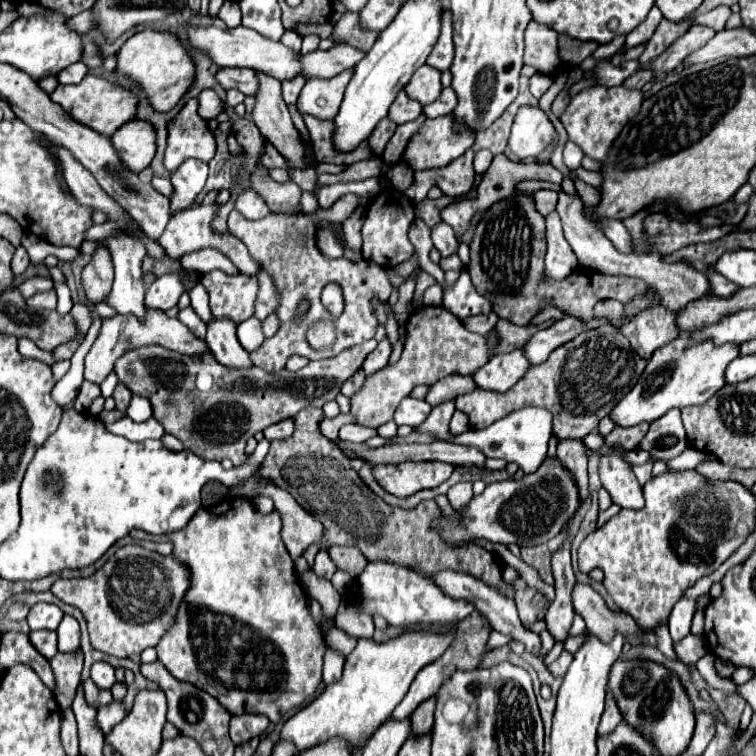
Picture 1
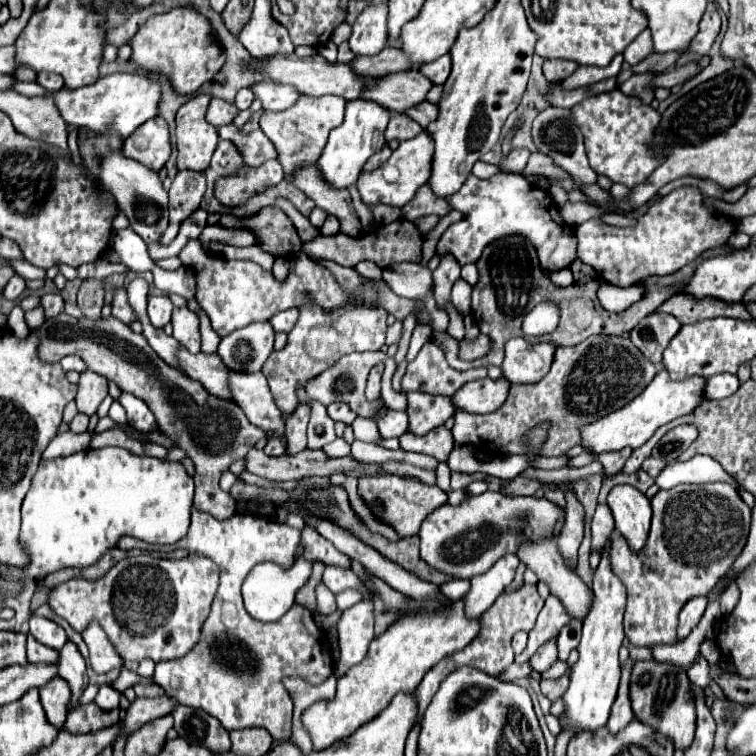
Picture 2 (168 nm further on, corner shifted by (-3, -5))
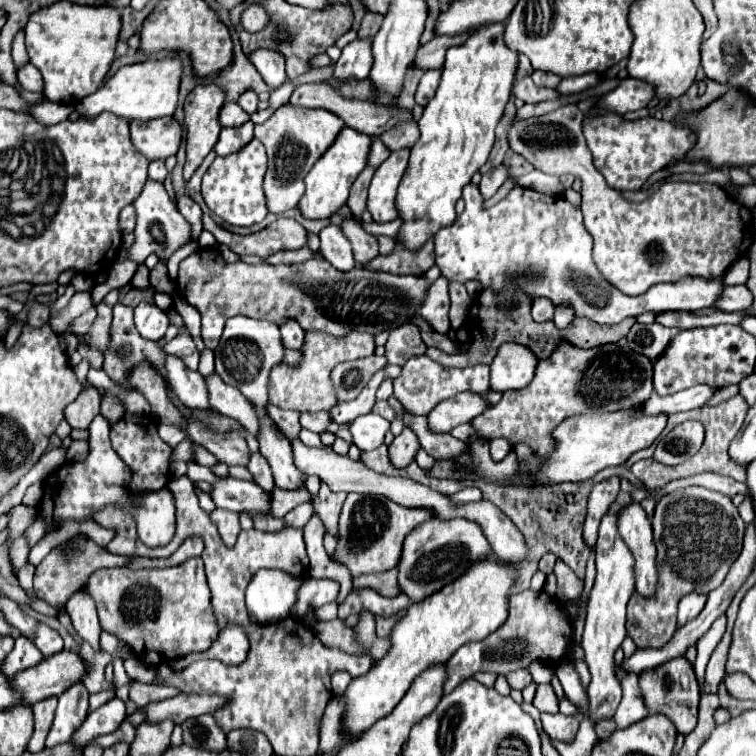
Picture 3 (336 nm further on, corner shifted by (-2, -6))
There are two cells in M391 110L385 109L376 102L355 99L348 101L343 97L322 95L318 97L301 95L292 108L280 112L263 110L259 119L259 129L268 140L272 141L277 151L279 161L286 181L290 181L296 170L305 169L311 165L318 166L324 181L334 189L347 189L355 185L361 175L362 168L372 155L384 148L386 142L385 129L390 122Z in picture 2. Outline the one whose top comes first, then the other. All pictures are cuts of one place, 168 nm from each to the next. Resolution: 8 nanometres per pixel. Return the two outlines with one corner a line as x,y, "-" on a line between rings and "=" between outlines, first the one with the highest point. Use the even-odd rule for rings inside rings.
301,95
292,108
280,112
263,110
259,119
259,129
272,141
286,181
290,181
296,170
305,169
318,162
326,146
331,129
342,124
346,100
334,95
318,97
=
355,99
345,105
342,124
331,129
326,146
315,164
324,181
334,189
347,189
355,185
361,175
362,168
372,155
384,148
386,142
385,129
390,122
391,110
385,109
376,102

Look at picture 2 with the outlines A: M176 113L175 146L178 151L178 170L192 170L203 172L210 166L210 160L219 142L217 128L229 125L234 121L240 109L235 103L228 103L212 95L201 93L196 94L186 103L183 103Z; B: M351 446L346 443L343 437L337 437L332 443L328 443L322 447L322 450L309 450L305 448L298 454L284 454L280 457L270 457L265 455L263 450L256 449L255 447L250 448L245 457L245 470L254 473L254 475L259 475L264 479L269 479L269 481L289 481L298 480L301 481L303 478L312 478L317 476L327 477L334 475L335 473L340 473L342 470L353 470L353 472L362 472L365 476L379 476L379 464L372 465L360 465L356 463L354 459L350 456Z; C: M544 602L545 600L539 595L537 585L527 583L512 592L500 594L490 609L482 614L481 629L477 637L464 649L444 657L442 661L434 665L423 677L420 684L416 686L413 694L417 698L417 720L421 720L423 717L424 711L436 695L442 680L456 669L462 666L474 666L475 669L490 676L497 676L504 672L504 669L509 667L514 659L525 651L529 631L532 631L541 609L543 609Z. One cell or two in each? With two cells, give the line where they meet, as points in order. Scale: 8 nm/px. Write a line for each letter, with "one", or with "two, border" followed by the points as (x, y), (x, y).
A: two, border (213, 98), (208, 104), (204, 117), (213, 126), (217, 127)
B: two, border (320, 450), (328, 457), (341, 457), (349, 454)
C: two, border (528, 633), (520, 630), (511, 639), (509, 643), (516, 656)

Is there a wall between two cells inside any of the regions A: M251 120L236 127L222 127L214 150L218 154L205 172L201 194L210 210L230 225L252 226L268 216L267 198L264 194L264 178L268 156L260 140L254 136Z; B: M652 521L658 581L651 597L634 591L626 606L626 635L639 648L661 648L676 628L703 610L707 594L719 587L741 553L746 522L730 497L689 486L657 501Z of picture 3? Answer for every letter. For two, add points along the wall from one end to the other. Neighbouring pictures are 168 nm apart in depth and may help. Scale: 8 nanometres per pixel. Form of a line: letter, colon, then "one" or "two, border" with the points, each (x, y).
A: two, border (254, 139), (228, 155), (218, 156)
B: two, border (706, 594), (704, 592), (690, 591), (678, 602), (676, 611), (676, 624), (678, 626)

